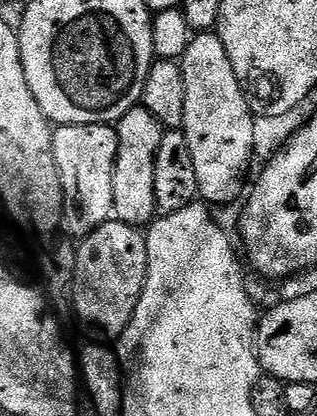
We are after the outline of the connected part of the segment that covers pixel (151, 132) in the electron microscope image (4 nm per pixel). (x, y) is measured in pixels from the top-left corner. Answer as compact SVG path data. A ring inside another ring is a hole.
M136 107L123 116L117 128L119 131L119 167L117 170L119 210L117 217L127 225L147 227L157 217L157 202L152 189L155 179L155 159L159 156L159 149L165 140L165 126L146 107ZM130 205L135 209L127 209Z

